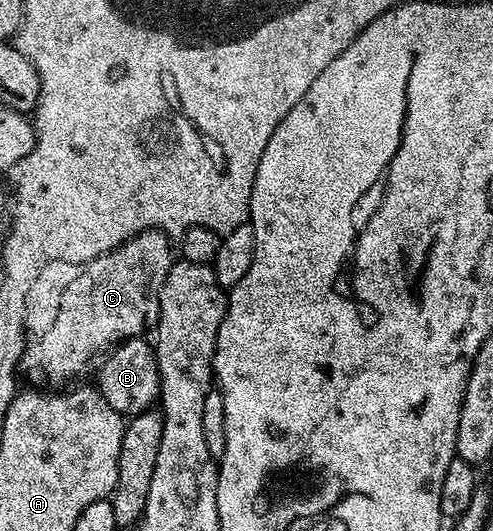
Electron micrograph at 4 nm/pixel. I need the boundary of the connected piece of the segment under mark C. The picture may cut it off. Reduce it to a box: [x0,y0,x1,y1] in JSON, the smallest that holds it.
[20,230,175,388]

